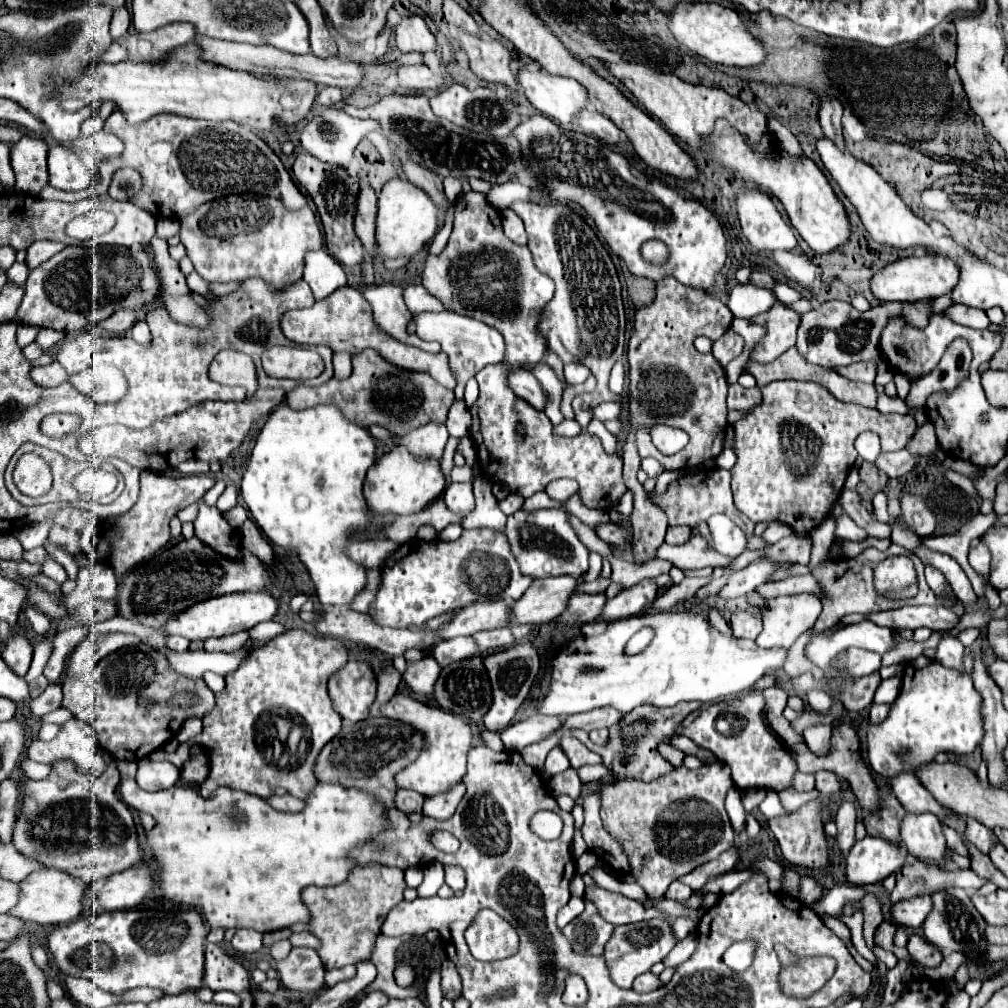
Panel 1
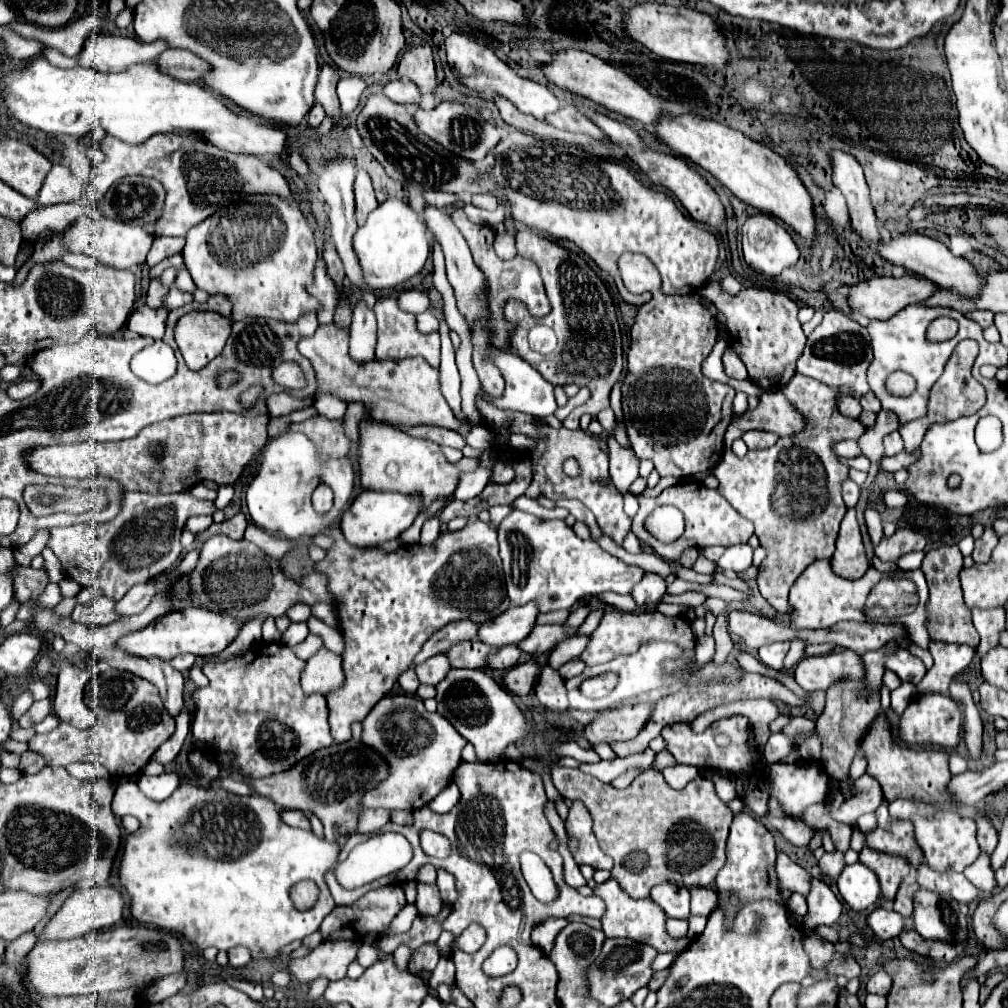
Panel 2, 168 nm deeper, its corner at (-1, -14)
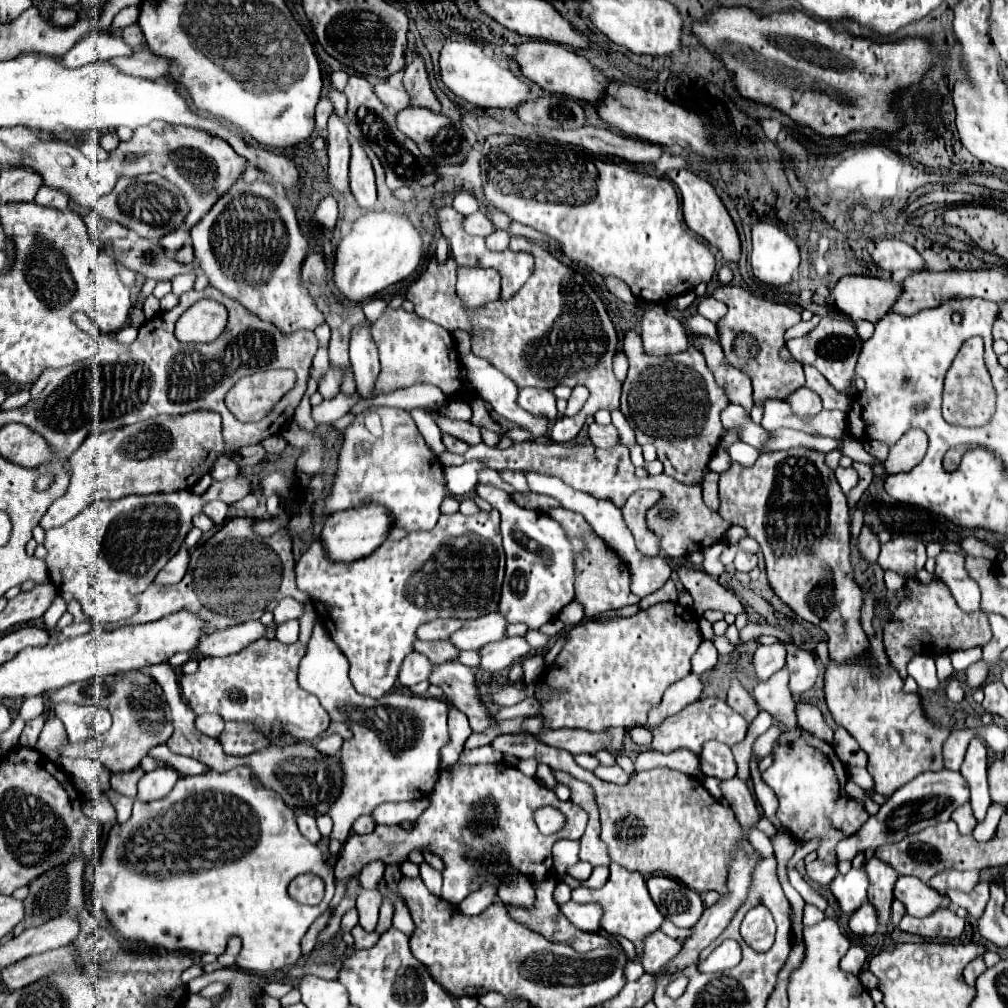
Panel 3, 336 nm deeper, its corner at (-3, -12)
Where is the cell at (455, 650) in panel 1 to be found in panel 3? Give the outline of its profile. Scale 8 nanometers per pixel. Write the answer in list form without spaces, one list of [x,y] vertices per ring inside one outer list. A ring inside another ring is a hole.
[[[411,653],[401,665],[399,681],[403,685],[413,685],[413,683],[419,683],[419,681],[427,681],[431,671],[433,671],[433,663],[425,655]]]

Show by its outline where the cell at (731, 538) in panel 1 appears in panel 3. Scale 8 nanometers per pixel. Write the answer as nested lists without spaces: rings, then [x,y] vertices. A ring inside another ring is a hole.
[[[739,551],[737,555],[735,555],[735,569],[737,571],[751,571],[751,569],[755,569],[757,567],[757,555],[753,555],[753,553],[745,553],[745,551]]]

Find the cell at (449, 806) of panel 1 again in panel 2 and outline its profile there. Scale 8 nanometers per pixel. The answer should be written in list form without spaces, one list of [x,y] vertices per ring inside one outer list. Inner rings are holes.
[[[449,783],[431,803],[429,807],[435,811],[435,813],[447,813],[451,811],[451,807],[455,807],[455,803],[459,801],[459,789],[455,783]]]

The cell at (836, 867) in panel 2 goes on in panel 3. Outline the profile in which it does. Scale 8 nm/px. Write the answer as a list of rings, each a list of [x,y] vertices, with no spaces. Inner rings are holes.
[[[817,859],[813,863],[807,863],[805,865],[805,871],[807,871],[807,875],[813,881],[817,881],[821,885],[829,885],[835,879],[835,875],[837,875],[837,865],[835,863],[833,865],[825,865],[825,861]]]

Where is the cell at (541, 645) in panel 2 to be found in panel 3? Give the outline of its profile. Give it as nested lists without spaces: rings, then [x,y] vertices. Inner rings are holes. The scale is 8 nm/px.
[[[505,637],[505,641],[489,643],[481,649],[481,669],[489,673],[501,673],[515,661],[527,657],[531,651],[525,637]]]

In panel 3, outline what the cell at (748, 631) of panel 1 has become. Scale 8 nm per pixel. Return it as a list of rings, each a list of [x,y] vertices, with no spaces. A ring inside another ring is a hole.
[[[683,565],[679,567],[679,579],[693,597],[693,611],[697,617],[701,617],[707,609],[719,609],[733,615],[745,613],[745,605],[741,603],[741,599],[723,589],[707,573],[697,571],[691,565]]]

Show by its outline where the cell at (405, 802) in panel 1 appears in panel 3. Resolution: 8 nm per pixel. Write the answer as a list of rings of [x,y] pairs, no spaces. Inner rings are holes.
[[[361,815],[361,817],[353,823],[353,831],[355,831],[355,833],[373,833],[375,825],[377,825],[377,823],[373,821],[371,815]]]

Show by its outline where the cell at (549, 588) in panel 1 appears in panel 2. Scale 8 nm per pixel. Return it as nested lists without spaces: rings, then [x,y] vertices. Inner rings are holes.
[[[527,603],[521,607],[509,607],[503,615],[497,615],[495,619],[481,623],[477,637],[479,641],[491,647],[519,643],[523,637],[527,637],[527,633],[531,633],[531,627],[535,627],[537,615],[539,611],[535,603]]]

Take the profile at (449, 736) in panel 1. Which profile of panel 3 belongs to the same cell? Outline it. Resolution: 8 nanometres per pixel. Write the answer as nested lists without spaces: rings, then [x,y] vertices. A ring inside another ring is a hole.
[[[317,621],[311,641],[307,645],[307,653],[299,665],[299,685],[311,687],[311,693],[319,697],[321,705],[331,715],[331,721],[347,721],[349,729],[353,731],[353,739],[345,741],[341,747],[341,765],[343,765],[343,775],[345,775],[343,789],[337,801],[333,803],[333,809],[329,809],[329,815],[333,819],[331,839],[337,839],[341,843],[349,837],[349,831],[355,819],[365,813],[371,813],[377,805],[389,803],[389,801],[397,803],[397,801],[429,797],[441,773],[441,749],[451,741],[449,729],[447,729],[449,707],[445,701],[425,697],[425,695],[403,695],[403,693],[387,693],[381,699],[371,699],[371,697],[359,695],[353,689],[347,671],[349,671],[347,657],[337,649],[329,633]]]

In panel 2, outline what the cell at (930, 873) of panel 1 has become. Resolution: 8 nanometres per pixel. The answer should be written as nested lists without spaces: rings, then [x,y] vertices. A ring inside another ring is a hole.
[[[901,883],[899,891],[897,891],[897,897],[895,897],[895,903],[893,903],[893,911],[897,911],[899,915],[903,915],[905,919],[911,917],[913,913],[913,893],[919,889],[917,883]]]

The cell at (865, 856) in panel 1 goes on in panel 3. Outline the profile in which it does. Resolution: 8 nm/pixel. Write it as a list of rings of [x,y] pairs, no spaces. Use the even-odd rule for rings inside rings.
[[[851,867],[847,875],[839,873],[831,883],[831,891],[845,913],[855,913],[867,901],[867,887],[869,879],[865,869],[855,869],[855,867]]]

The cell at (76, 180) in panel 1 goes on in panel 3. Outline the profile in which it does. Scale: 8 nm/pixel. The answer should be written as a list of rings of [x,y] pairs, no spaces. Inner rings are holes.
[[[43,185],[37,191],[35,203],[43,205],[43,207],[55,207],[55,209],[63,211],[67,207],[67,203],[69,203],[69,197],[65,193],[61,193],[61,189],[49,189],[47,185]]]

